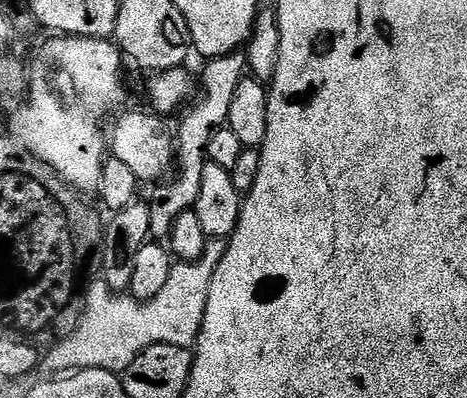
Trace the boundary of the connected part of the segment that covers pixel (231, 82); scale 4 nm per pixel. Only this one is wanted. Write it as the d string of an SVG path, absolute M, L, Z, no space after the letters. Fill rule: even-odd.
M237 51L225 57L213 57L205 65L208 66L205 67L204 74L198 77L199 96L191 102L190 108L183 114L185 117L180 121L180 130L176 129L174 133L175 164L178 166L175 170L176 178L173 181L165 180L156 189L161 188L153 195L148 205L150 234L156 239L167 239L172 233L174 219L178 219L178 215L189 212L196 204L202 188L204 165L208 161L210 135L214 135L216 129L227 126L230 102L234 100L234 91L238 91L238 83L246 75L248 59L243 52Z

